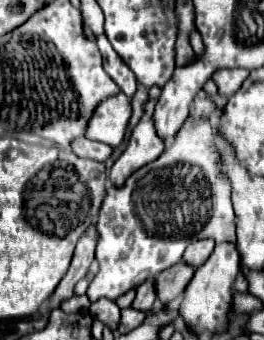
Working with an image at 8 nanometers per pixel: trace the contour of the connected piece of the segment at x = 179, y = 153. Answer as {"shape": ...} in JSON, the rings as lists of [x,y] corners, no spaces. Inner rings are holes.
{"shape":[[[187,118],[187,124],[179,130],[179,136],[165,148],[165,152],[149,166],[141,168],[127,180],[123,188],[107,186],[107,198],[103,200],[101,212],[99,212],[99,244],[97,244],[97,262],[99,272],[89,284],[87,298],[91,302],[99,298],[117,300],[121,294],[125,294],[131,288],[137,288],[145,280],[159,276],[165,268],[181,262],[183,252],[189,244],[201,238],[213,238],[217,244],[237,244],[235,238],[235,214],[231,208],[231,190],[227,188],[227,182],[219,178],[219,156],[215,156],[215,148],[211,148],[211,136],[213,130],[207,124],[207,120],[201,120],[199,124],[191,124],[191,118]],[[145,180],[151,180],[145,184]]]}

